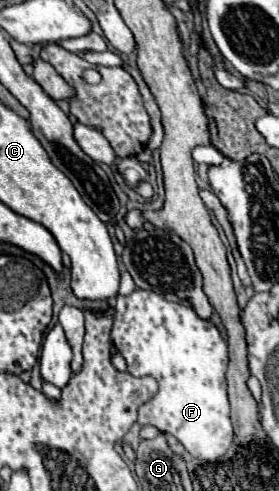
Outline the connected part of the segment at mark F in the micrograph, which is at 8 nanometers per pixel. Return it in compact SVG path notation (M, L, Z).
M135 289L127 297L117 297L115 305L115 321L111 339L115 347L127 361L127 371L133 377L151 375L159 383L159 391L153 399L139 407L139 425L153 425L163 433L175 435L183 447L201 461L213 463L227 453L233 443L233 427L229 419L229 401L227 401L227 383L225 383L225 369L227 369L227 341L221 337L219 329L207 321L197 317L191 307L185 307L175 301L161 299L153 291Z

